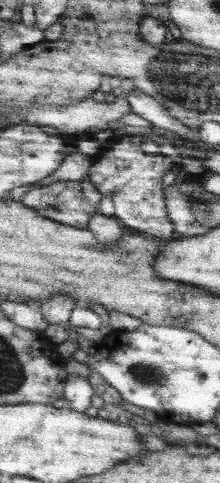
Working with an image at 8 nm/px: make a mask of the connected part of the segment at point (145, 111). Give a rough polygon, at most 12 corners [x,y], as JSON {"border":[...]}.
{"border":[[128,93],[132,111],[151,125],[197,140],[192,130],[154,96]]}

